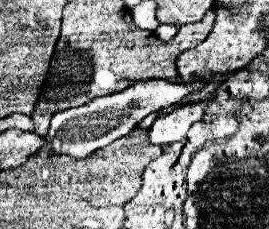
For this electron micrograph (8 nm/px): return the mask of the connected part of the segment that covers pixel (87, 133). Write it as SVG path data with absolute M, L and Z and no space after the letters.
M149 79L143 83L133 83L125 91L93 99L91 103L85 103L83 107L59 111L51 119L51 129L45 139L53 143L53 153L83 159L95 153L97 149L103 149L105 145L113 143L115 139L129 135L149 113L175 107L187 93L191 93L193 89L201 89L205 85L207 81L193 81L189 85L183 85L183 83L167 83L163 79Z

